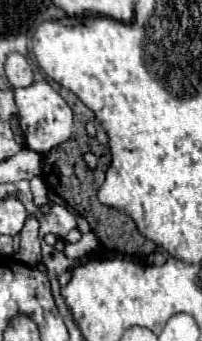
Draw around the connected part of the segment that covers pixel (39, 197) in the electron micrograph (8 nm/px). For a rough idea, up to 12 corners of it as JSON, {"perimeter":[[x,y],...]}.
{"perimeter":[[41,177],[31,179],[39,211],[47,211],[47,189]]}

